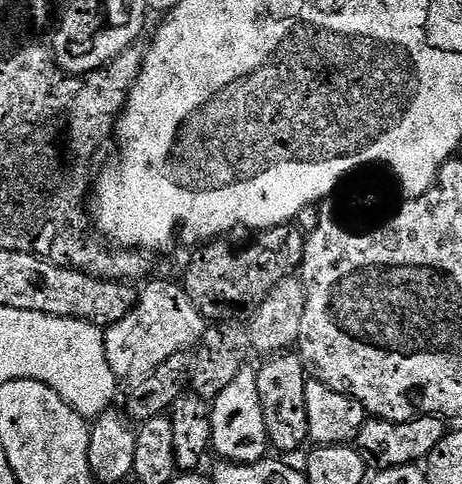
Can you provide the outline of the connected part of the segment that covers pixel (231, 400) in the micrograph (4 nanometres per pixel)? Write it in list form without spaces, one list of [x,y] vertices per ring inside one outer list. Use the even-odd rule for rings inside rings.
[[[244,366],[239,370],[223,392],[211,401],[211,434],[213,435],[212,451],[221,455],[222,461],[231,464],[254,464],[266,459],[270,451],[267,426],[263,422],[263,406],[259,402],[259,382],[257,368]]]

